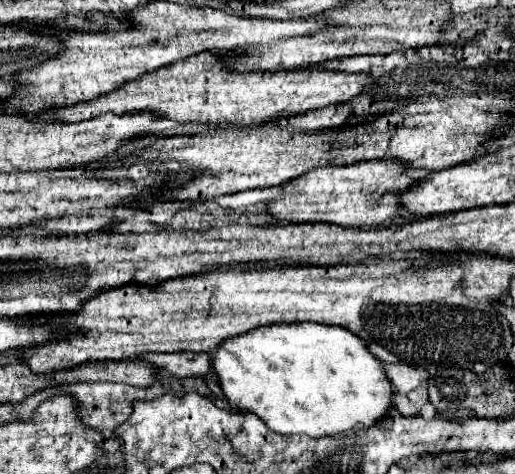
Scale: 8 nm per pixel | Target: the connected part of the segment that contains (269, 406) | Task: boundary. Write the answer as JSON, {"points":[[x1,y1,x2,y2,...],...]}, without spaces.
{"points":[[272,324,246,332,238,338,228,338,214,352,210,352,212,366,220,386,230,402,242,412,254,412,266,426,278,434,308,434,312,438,334,436,340,432,368,430,388,416,394,406,394,390,386,376,384,364,366,350,366,342,342,326,326,324]]}

